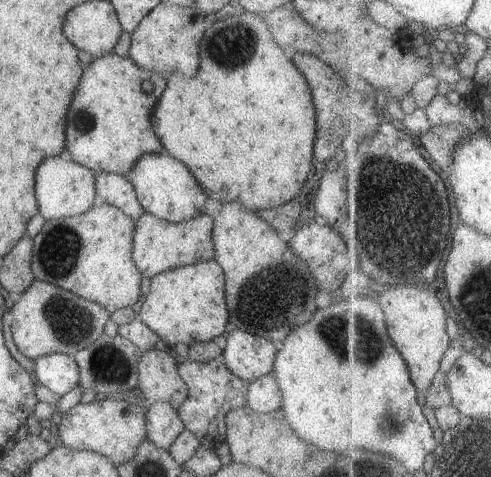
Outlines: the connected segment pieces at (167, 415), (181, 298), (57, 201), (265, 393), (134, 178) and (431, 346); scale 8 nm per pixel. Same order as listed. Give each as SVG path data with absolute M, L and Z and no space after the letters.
M163 401L146 405L145 408L147 440L167 451L171 443L184 429L176 409Z
M214 259L166 270L150 278L149 294L138 303L137 318L149 330L152 330L168 349L174 344L190 345L194 342L211 341L219 335L225 335L225 324L228 322L228 308L224 297L224 274Z
M53 155L45 158L35 168L34 195L37 201L38 213L44 219L62 219L83 214L89 210L95 198L95 173L70 158L63 155Z
M272 373L260 376L247 384L246 405L255 412L268 413L281 408L282 396Z
M165 150L161 153L141 156L133 165L127 178L141 208L161 220L168 223L180 223L203 213L208 196L203 194L203 189L189 169L182 162L167 154Z
M390 285L376 288L375 300L386 312L387 328L394 345L410 365L415 386L419 392L427 392L433 384L433 378L441 370L441 360L451 346L451 336L447 332L447 312L441 300L435 296L432 287L423 285Z

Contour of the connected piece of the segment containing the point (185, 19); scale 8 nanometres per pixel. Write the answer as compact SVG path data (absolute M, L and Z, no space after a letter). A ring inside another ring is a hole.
M160 2L156 4L130 33L130 47L128 48L128 57L140 68L149 72L159 73L166 77L171 73L181 73L186 77L196 75L198 69L198 44L201 40L207 22L202 14L193 7L180 7L174 4Z

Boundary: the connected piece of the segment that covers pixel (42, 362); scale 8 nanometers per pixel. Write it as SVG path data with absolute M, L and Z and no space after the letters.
M49 353L33 360L32 378L55 394L65 394L78 384L78 368L69 354Z

